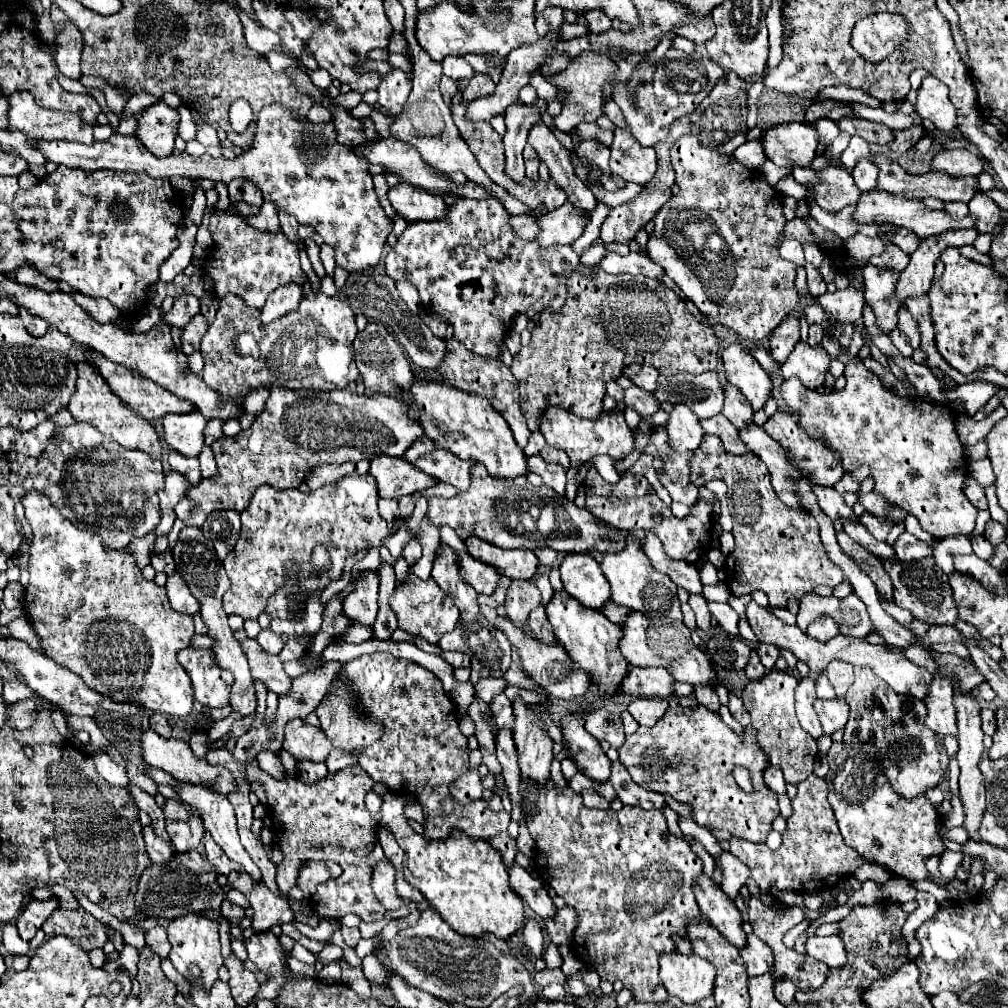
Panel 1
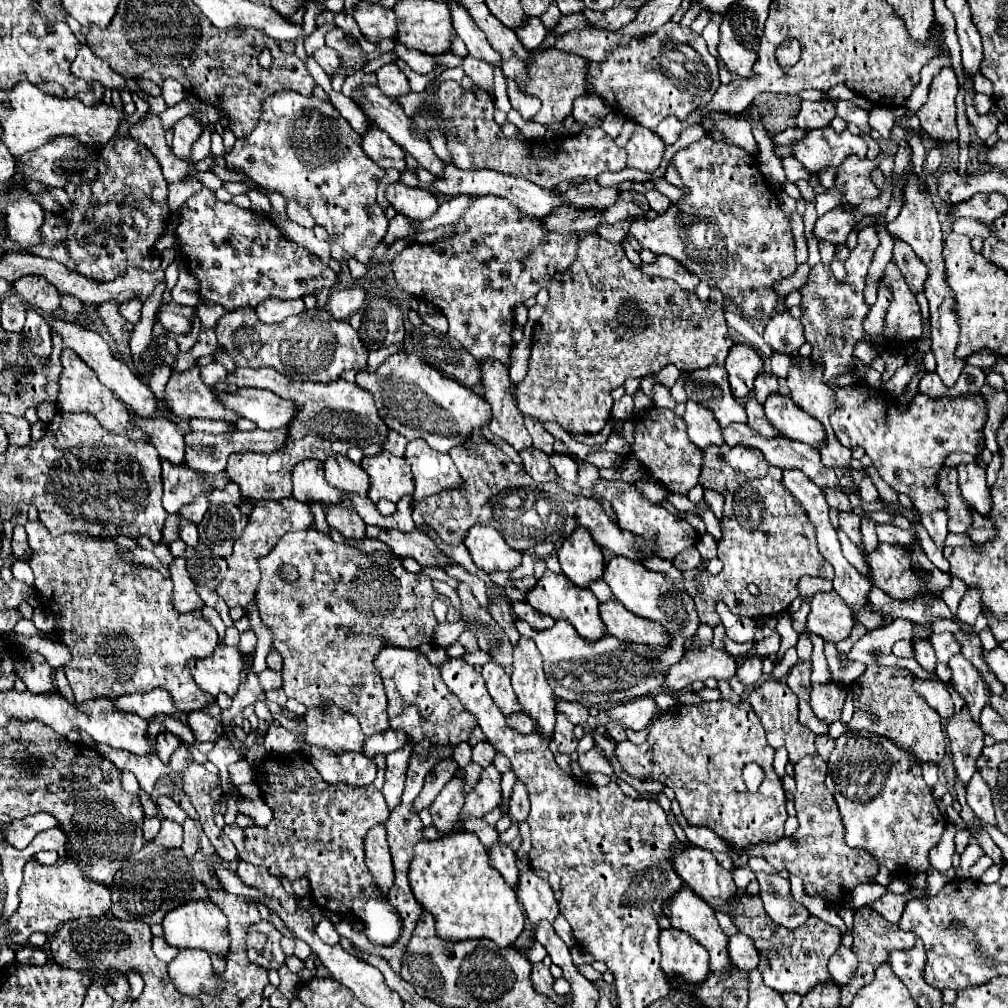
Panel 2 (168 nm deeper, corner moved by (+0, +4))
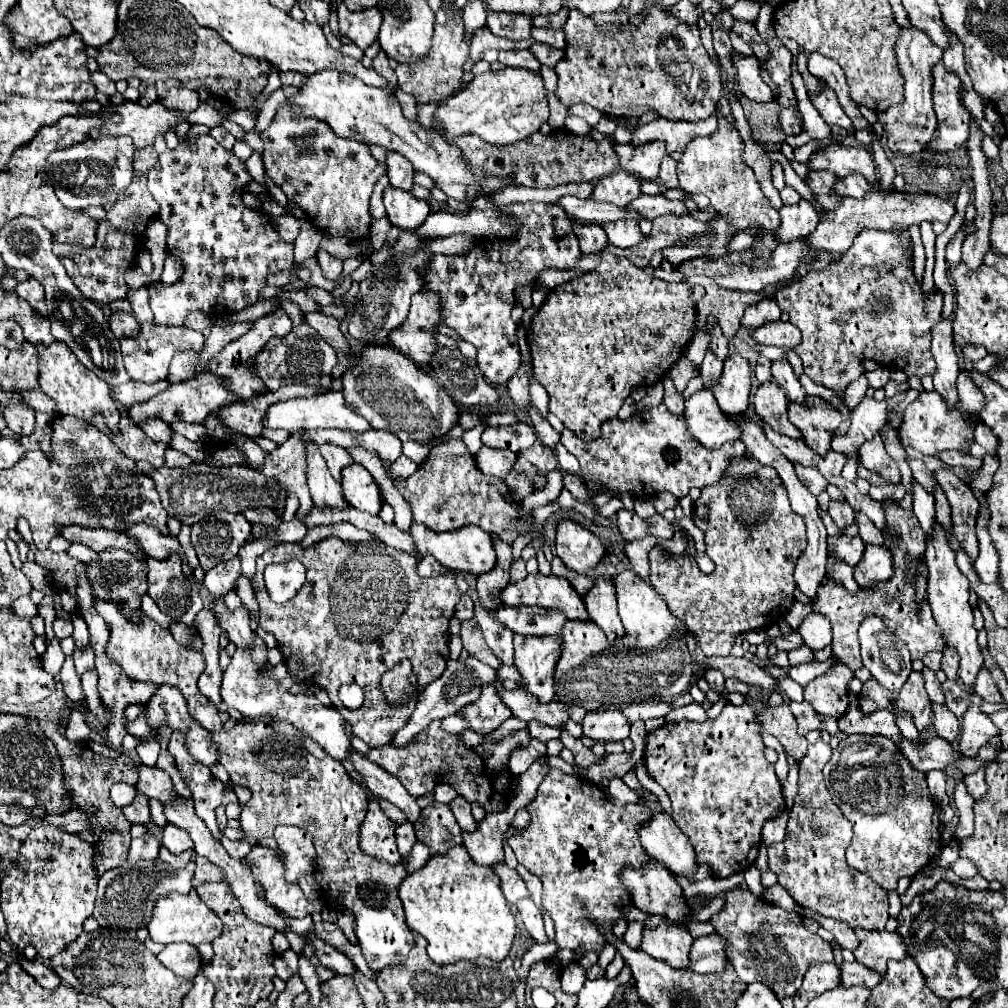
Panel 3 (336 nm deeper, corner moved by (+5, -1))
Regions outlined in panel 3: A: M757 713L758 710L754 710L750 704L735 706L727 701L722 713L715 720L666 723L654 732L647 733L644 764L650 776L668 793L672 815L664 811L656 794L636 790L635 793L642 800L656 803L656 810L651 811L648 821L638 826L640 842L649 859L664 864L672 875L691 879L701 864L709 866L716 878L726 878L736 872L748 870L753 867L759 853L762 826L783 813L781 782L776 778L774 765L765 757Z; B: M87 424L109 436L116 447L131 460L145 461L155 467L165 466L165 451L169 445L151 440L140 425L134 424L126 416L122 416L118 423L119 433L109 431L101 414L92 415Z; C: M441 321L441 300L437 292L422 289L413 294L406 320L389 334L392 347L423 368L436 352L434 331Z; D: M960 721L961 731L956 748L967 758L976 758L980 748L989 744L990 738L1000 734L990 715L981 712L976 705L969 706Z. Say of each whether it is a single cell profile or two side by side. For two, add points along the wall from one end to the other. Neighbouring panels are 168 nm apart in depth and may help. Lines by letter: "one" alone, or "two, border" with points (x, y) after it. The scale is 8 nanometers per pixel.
A: two, border (671, 815), (677, 827), (688, 838), (694, 851), (695, 862), (698, 865)
B: one
C: one
D: one

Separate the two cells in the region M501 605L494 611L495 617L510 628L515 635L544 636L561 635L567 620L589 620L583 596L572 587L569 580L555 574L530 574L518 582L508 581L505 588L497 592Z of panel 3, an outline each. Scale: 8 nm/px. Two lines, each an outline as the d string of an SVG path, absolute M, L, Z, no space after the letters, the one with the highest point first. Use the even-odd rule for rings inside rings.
M530 574L518 582L508 581L505 588L497 592L501 605L509 607L533 606L549 608L562 612L570 620L589 620L588 612L584 604L583 596L580 596L572 587L569 580L555 574L543 576L543 574Z
M500 605L494 611L494 615L506 628L510 628L515 635L521 636L561 635L561 629L569 620L562 612L533 606L509 607Z

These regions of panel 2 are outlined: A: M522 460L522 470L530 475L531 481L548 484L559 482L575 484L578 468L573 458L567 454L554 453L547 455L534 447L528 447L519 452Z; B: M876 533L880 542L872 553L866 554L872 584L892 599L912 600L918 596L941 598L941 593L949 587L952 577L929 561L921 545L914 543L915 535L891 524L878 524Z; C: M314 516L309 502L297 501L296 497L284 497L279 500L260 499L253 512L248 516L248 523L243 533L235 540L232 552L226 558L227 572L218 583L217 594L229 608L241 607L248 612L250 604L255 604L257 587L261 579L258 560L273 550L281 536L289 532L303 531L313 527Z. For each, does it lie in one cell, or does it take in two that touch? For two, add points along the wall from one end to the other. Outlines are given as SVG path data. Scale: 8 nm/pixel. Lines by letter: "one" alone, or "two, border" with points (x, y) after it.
A: two, border (549, 455), (549, 464), (559, 480)
B: two, border (880, 542), (884, 541), (902, 545), (913, 542)
C: one

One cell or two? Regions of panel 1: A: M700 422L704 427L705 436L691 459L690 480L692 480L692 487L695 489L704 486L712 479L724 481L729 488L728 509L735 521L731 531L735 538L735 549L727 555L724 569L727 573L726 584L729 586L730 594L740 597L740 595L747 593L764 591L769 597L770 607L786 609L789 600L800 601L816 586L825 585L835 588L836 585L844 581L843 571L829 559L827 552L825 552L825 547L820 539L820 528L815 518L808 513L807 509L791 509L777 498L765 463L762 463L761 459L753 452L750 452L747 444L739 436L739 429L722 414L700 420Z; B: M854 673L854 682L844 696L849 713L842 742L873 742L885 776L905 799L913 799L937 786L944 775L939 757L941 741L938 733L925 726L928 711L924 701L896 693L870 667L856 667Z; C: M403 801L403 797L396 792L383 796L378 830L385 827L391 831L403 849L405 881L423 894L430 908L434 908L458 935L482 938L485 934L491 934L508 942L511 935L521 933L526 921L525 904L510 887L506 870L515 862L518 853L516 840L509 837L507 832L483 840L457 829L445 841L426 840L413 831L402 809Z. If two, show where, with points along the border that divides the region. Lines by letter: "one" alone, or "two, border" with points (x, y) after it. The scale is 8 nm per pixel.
A: two, border (705, 434), (715, 435), (721, 441), (721, 444), (733, 454), (749, 452)
B: one
C: two, border (488, 840), (488, 843), (497, 851), (506, 867)

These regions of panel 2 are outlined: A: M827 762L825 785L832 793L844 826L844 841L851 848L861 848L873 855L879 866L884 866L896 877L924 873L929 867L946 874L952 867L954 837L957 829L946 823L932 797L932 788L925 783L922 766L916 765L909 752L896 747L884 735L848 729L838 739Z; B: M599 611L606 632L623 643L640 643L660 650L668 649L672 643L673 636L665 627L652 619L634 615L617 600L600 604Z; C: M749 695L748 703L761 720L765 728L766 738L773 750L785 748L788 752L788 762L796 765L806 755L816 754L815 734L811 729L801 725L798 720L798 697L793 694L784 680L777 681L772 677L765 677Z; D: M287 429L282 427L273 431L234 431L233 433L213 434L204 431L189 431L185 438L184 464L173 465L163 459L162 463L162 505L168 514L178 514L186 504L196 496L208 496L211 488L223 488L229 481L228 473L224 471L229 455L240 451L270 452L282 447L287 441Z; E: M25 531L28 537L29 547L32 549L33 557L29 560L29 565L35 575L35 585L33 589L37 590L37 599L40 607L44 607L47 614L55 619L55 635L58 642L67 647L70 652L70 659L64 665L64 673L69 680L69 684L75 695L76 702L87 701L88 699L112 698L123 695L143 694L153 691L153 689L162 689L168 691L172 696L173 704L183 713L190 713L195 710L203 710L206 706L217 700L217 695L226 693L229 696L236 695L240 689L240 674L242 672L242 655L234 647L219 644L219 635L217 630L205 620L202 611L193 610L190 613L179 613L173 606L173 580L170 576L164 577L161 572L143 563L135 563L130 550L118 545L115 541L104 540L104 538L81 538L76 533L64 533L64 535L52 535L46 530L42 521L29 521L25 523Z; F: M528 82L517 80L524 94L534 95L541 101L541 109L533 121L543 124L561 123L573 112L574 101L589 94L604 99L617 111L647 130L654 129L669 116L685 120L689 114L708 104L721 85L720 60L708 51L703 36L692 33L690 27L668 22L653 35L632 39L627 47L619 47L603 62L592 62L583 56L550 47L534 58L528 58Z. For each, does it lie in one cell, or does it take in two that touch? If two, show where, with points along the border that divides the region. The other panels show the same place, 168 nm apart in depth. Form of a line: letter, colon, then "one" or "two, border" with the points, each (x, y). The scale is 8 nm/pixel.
A: two, border (947, 823), (938, 843), (928, 853), (927, 858), (930, 865)
B: one
C: one
D: two, border (187, 466), (189, 465), (198, 471), (209, 473), (223, 470)
E: two, border (218, 643), (211, 654), (201, 658), (193, 657), (187, 662), (194, 682), (214, 700)
F: two, border (591, 61), (588, 66), (586, 82), (586, 88), (590, 93)

